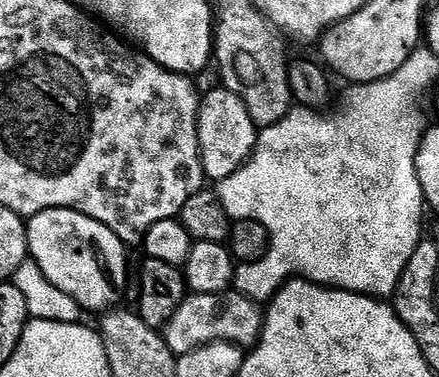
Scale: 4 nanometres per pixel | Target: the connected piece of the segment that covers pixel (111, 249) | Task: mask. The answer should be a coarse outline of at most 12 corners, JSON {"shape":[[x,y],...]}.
{"shape":[[75,208],[26,221],[30,259],[83,310],[127,284],[116,229]]}

